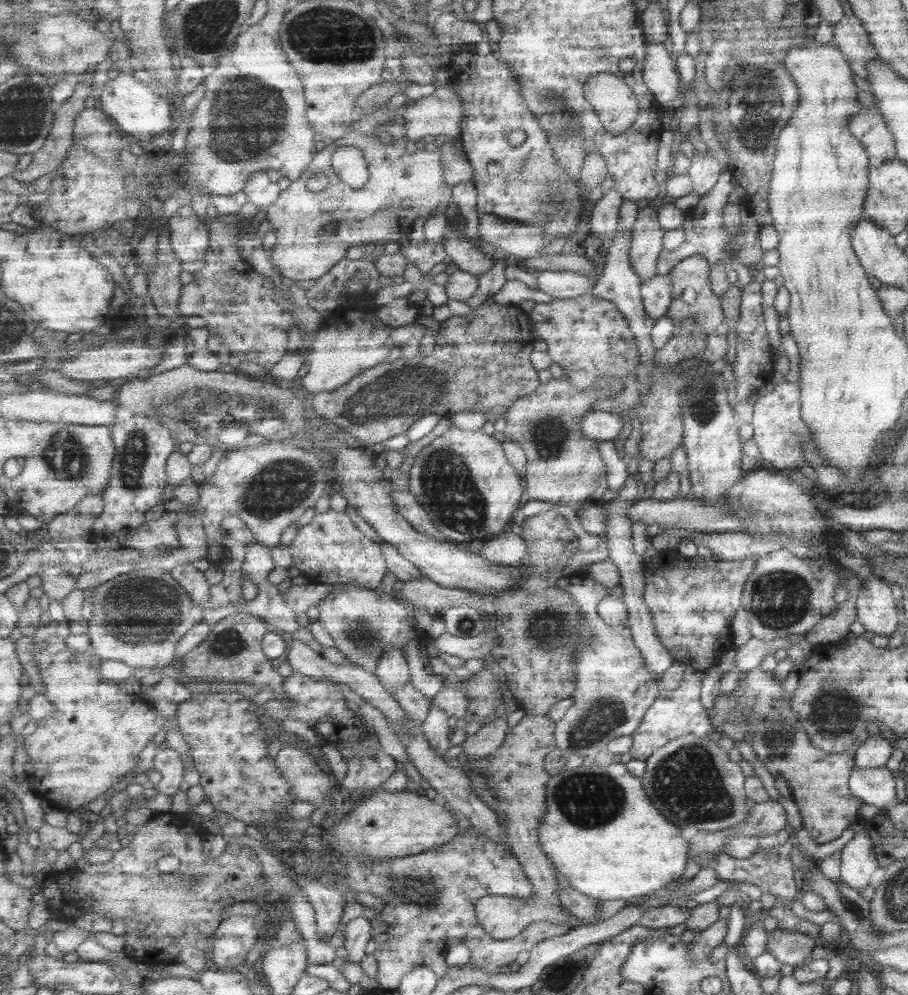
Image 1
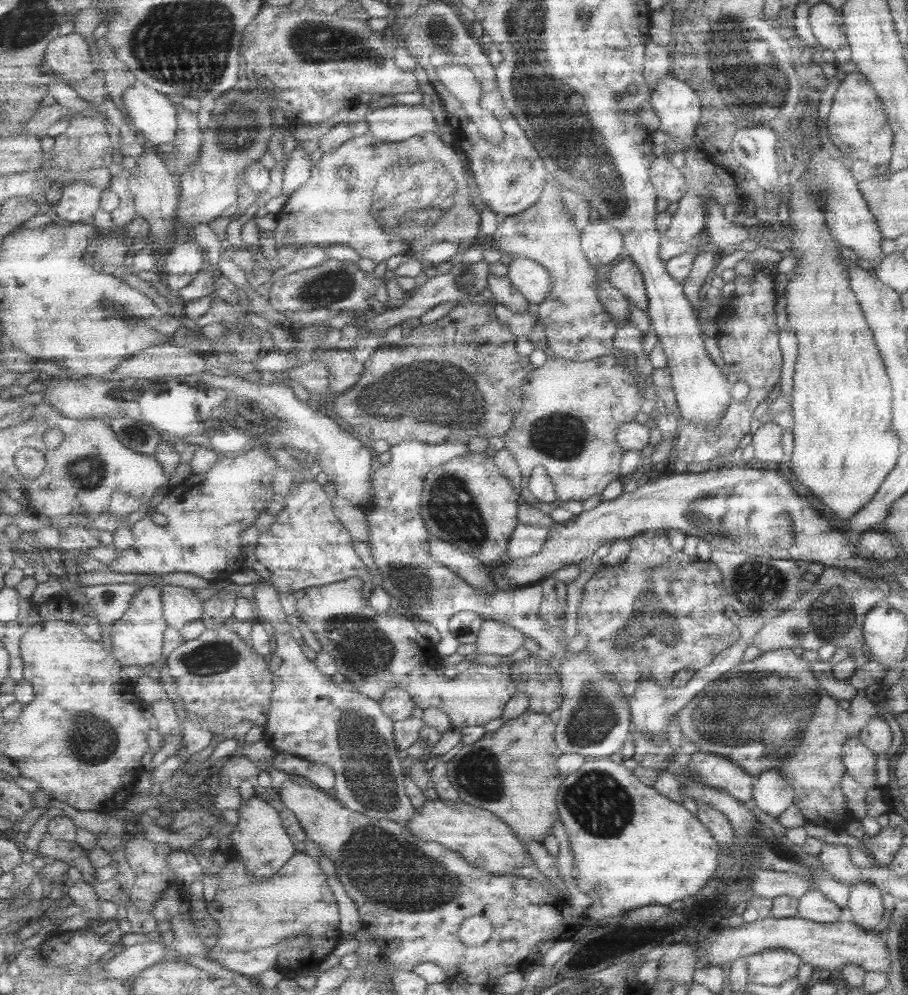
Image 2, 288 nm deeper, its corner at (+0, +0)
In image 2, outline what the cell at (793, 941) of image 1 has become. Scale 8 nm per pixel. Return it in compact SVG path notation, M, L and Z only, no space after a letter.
M847 908L841 910L841 920L835 924L815 924L811 920L803 918L771 918L767 916L765 920L755 920L741 924L737 928L723 928L723 932L713 934L705 938L701 944L697 944L697 954L699 954L699 968L703 966L701 960L707 960L705 966L723 966L731 964L733 960L745 956L753 956L759 952L769 952L769 950L787 950L799 956L803 964L817 966L821 970L833 972L833 976L845 968L847 964L857 964L859 968L867 972L885 972L889 970L889 952L885 948L885 938L879 932L863 932L861 928L851 924L851 912Z

